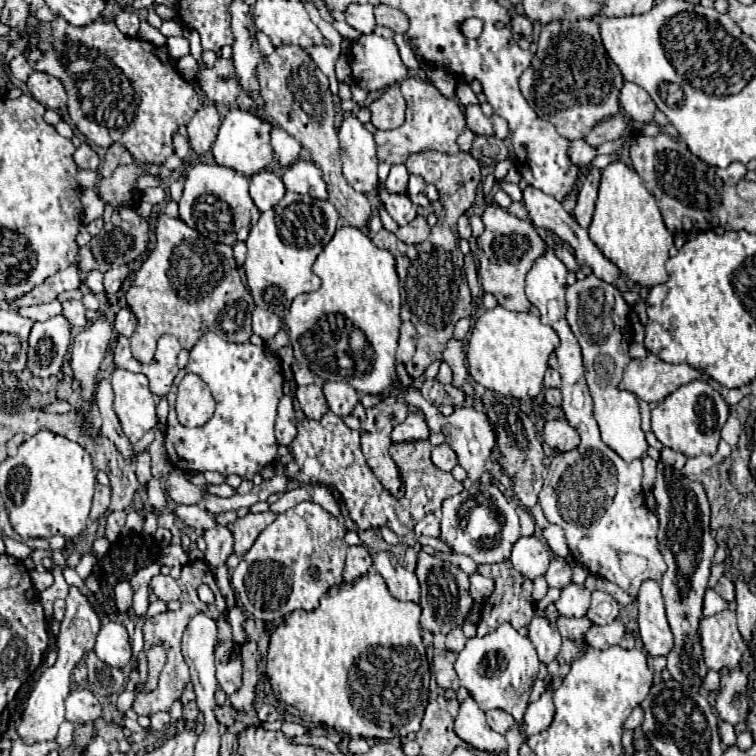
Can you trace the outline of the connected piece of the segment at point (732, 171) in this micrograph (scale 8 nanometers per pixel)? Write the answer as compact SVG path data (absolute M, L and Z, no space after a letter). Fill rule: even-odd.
M732 162L728 168L724 168L724 170L716 170L716 174L724 180L724 182L728 182L730 186L736 186L744 176L746 176L746 166L742 164L742 162Z

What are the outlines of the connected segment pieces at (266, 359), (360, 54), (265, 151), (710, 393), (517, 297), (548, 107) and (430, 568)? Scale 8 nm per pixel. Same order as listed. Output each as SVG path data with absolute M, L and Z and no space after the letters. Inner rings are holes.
M204 334L204 338L200 338L200 342L190 350L188 366L178 372L178 376L174 378L174 384L168 392L170 414L168 414L168 426L166 426L166 452L168 452L172 466L182 470L182 472L216 470L224 476L238 474L244 480L252 480L254 474L258 474L264 466L268 466L276 458L278 444L276 444L276 438L274 438L274 422L276 422L278 400L282 398L282 384L284 384L284 376L282 376L280 358L268 346L254 346L250 342L230 344L222 338L218 338L216 334ZM188 372L198 374L210 386L210 392L216 400L214 416L200 428L184 428L178 422L176 410L174 410L176 388L180 384L180 380L184 378L184 374L188 374Z
M376 34L360 36L352 42L352 78L368 94L376 94L408 76L394 38Z
M240 108L230 110L222 120L216 142L212 144L212 156L214 156L216 164L232 168L232 170L236 170L240 174L246 174L246 176L254 176L256 172L266 168L274 160L274 152L272 152L272 146L270 146L270 136L268 136L270 130L272 130L272 126L262 122L252 112L240 110Z
M694 380L668 394L652 410L652 432L668 448L686 456L714 454L720 442L720 428L728 418L728 404L706 380Z
M488 206L482 214L482 222L486 228L482 236L478 236L478 278L484 292L490 292L506 310L528 312L532 304L524 294L526 274L534 266L534 262L546 252L546 240L538 234L530 220L520 220L500 206Z
M596 20L564 24L550 22L544 26L532 66L522 76L520 90L524 98L534 106L536 114L552 122L558 134L566 140L584 138L584 134L588 134L588 130L592 130L600 120L612 118L620 112L618 96L624 78L604 50Z
M422 550L418 554L416 576L418 576L420 588L422 588L422 600L420 600L422 628L430 630L430 632L438 630L442 634L448 634L454 626L462 626L464 618L468 616L468 612L472 608L472 596L468 594L468 588L470 588L468 574L464 574L456 564L452 564L448 560L438 560Z

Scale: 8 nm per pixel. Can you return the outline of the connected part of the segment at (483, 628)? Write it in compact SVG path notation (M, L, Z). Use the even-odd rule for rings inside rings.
M500 562L500 564L492 564L492 566L478 566L478 572L482 576L488 576L494 580L494 592L486 598L484 606L482 606L482 614L480 614L480 624L478 624L478 634L488 634L492 630L496 630L500 624L510 622L516 630L524 628L532 614L534 614L534 600L532 600L533 583L514 570L512 562Z

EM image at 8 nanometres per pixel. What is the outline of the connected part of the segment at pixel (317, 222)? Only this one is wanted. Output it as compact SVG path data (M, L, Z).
M286 192L280 204L260 216L246 240L248 256L244 264L246 284L258 308L284 318L298 294L320 288L320 278L312 272L312 264L334 236L336 222L338 212L328 200L308 198L306 204L306 200L296 192Z

